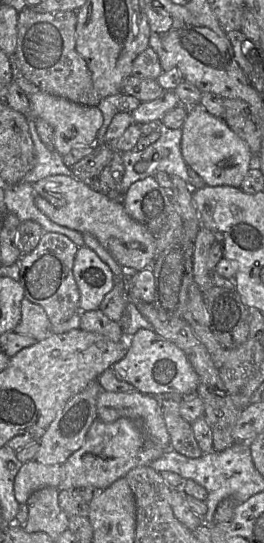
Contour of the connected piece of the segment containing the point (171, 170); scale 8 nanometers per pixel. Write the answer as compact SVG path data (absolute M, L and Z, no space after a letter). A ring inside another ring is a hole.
M162 122L159 124L160 138L142 151L122 152L124 176L121 181L124 195L136 181L154 177L158 172L165 172L169 176L178 176L190 185L188 166L185 163L180 149L181 129L169 129ZM138 162L147 162L145 173L137 173L134 169Z

